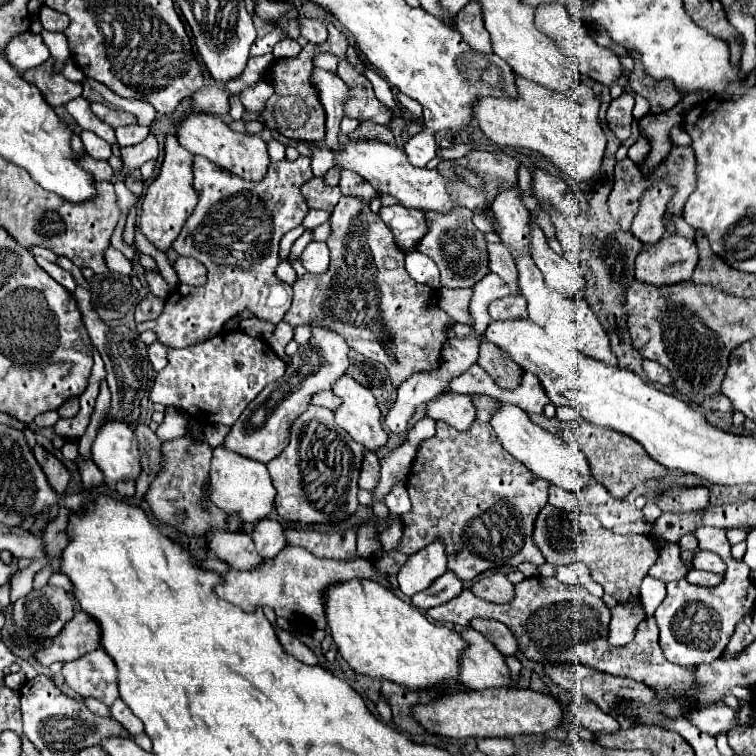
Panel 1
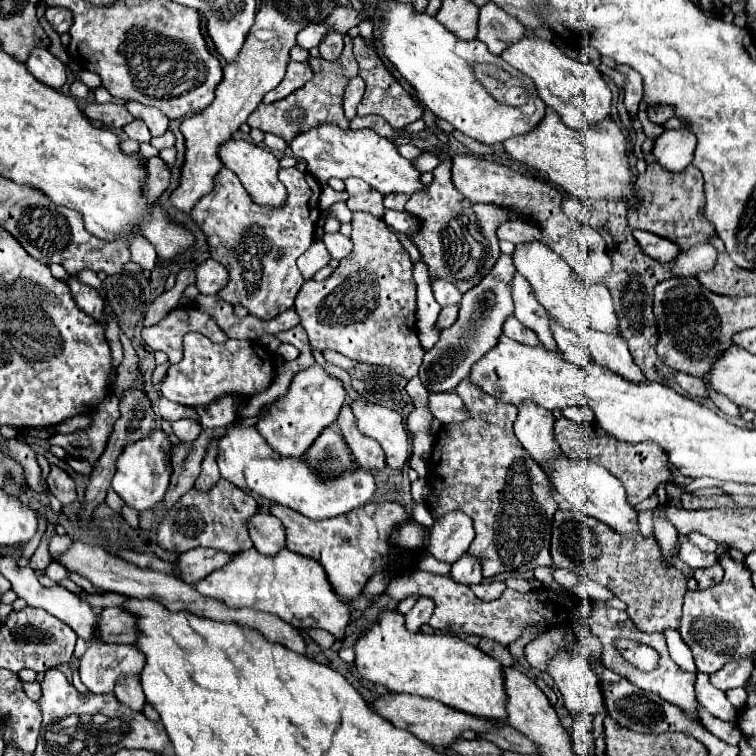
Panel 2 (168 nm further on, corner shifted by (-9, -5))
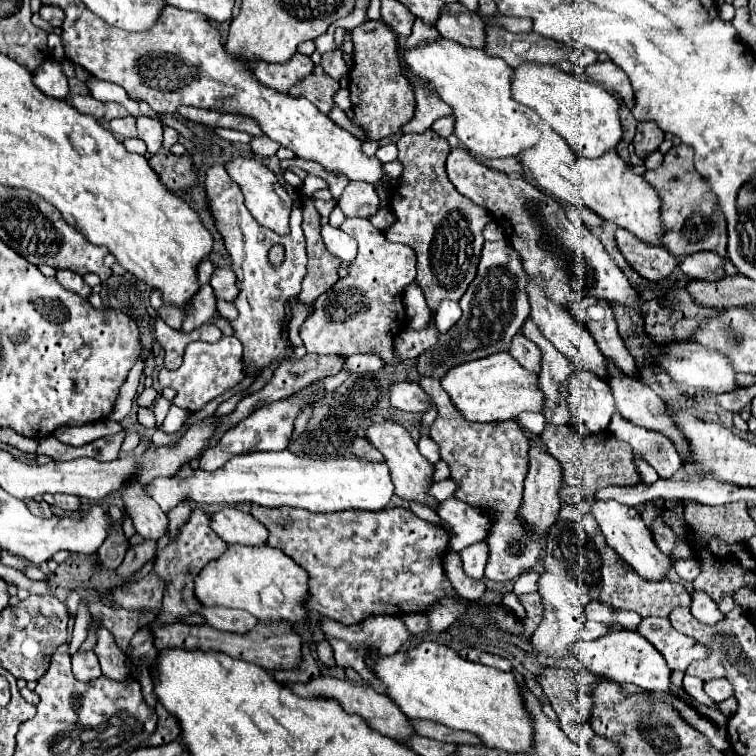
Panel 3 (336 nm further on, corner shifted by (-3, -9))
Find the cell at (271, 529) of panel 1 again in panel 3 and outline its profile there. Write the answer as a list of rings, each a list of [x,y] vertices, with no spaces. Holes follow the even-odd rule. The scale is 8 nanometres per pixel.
[[[223,509],[213,513],[211,527],[229,545],[239,543],[257,547],[267,543],[269,537],[269,531],[265,529],[263,523],[259,523],[251,513],[239,509]]]

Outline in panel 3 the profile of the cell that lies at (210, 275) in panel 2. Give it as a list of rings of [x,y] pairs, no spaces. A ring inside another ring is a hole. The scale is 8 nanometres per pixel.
[[[215,269],[211,275],[209,285],[213,287],[215,299],[225,299],[231,301],[237,295],[237,285],[235,285],[235,275],[231,273],[231,269]]]

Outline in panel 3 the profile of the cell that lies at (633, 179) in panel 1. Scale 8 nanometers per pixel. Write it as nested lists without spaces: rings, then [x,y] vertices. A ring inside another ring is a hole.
[[[687,145],[671,147],[665,153],[663,163],[653,171],[645,171],[643,177],[649,185],[653,185],[653,189],[659,193],[659,199],[663,201],[661,205],[663,241],[661,243],[667,251],[671,251],[679,261],[697,251],[713,251],[725,257],[727,253],[725,219],[715,203],[713,193],[709,191],[709,185],[693,167],[691,147]]]

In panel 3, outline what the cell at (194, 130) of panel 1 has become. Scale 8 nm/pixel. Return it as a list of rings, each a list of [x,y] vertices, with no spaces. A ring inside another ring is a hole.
[[[233,157],[225,163],[229,177],[239,185],[239,189],[245,195],[245,207],[251,211],[251,215],[257,219],[259,225],[273,229],[275,233],[287,233],[289,227],[289,213],[293,199],[285,193],[285,189],[279,185],[277,177],[257,159],[253,157]]]

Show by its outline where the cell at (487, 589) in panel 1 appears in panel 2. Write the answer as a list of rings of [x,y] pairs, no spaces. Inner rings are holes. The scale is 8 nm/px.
[[[483,581],[479,585],[471,585],[469,587],[481,601],[493,601],[497,599],[503,591],[505,591],[505,583],[501,581]]]

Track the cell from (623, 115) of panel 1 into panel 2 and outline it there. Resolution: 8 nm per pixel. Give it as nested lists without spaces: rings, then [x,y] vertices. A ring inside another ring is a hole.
[[[615,65],[617,71],[625,73],[625,85],[623,85],[623,91],[625,91],[625,107],[629,111],[631,117],[637,115],[637,109],[639,109],[639,103],[641,103],[641,97],[643,97],[643,85],[641,85],[641,75],[637,71],[633,71],[629,65]]]

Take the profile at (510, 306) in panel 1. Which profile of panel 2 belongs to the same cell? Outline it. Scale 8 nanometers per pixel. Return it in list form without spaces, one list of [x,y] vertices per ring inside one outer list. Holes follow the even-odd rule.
[[[509,317],[509,321],[505,321],[503,333],[505,333],[507,337],[511,337],[511,339],[523,343],[523,345],[539,345],[537,335],[535,335],[531,329],[523,327],[515,317]]]

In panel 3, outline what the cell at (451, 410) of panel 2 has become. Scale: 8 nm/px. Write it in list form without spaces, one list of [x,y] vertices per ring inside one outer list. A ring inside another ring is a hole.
[[[403,381],[391,387],[391,405],[401,411],[425,413],[429,407],[433,407],[433,401],[427,397],[427,393],[423,393],[423,387],[419,387],[419,383]]]

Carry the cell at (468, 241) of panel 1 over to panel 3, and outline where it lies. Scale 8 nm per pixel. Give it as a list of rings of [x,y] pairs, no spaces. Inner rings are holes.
[[[427,129],[421,135],[409,135],[409,133],[403,135],[397,141],[397,147],[399,147],[399,161],[405,165],[405,171],[403,171],[405,183],[391,197],[391,209],[395,211],[397,221],[391,225],[391,229],[385,231],[385,237],[389,241],[409,245],[415,251],[415,255],[417,255],[415,281],[425,291],[425,301],[427,301],[429,309],[435,311],[441,299],[459,301],[463,297],[463,293],[467,291],[469,283],[475,279],[481,249],[485,245],[481,231],[487,223],[491,223],[491,213],[487,209],[475,205],[473,201],[469,201],[461,193],[457,193],[457,189],[451,185],[451,181],[445,173],[445,161],[447,161],[447,155],[451,153],[447,139],[435,135],[431,129]]]

